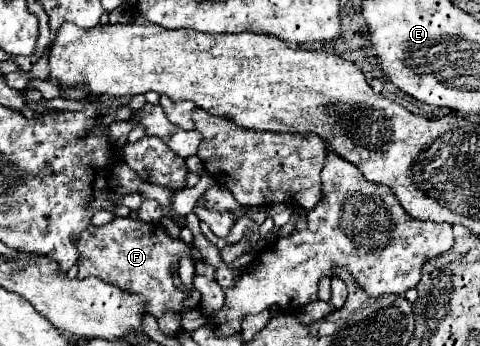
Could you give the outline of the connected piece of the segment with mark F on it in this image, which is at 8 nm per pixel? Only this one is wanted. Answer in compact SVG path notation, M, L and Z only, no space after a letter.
M115 216L105 226L93 226L81 234L79 238L79 278L97 276L107 284L113 284L125 292L139 294L145 298L147 314L161 318L165 312L185 312L183 300L191 296L189 290L179 290L173 284L173 264L185 256L193 256L193 244L183 242L181 238L169 236L163 228L151 228L151 224L133 220L133 218L119 218Z

